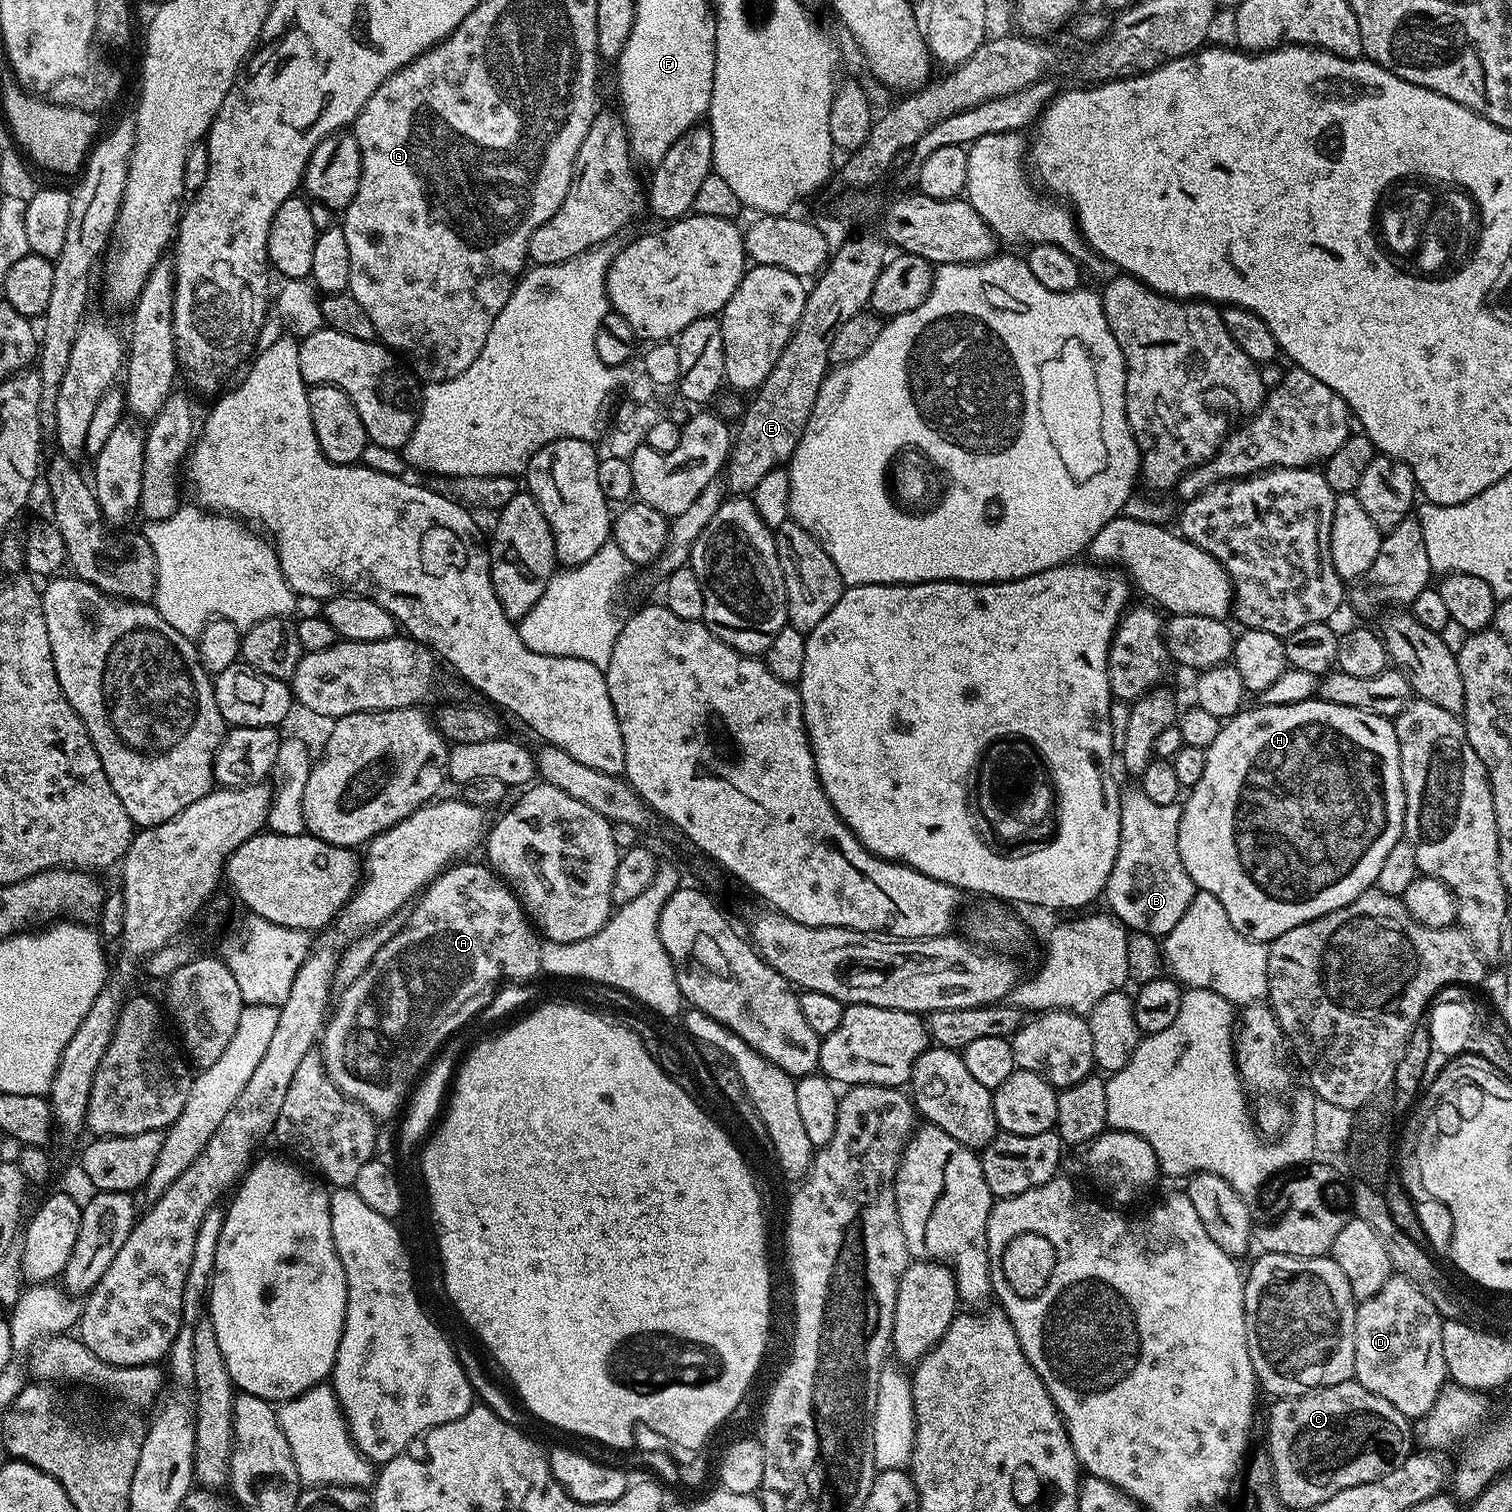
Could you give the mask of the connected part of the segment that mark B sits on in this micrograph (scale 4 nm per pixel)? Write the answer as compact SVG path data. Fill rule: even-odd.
M1156 840L1156 844L1136 844L1140 852L1136 852L1136 864L1144 864L1144 872L1114 872L1110 870L1110 878L1106 889L1107 906L1112 915L1122 921L1133 933L1141 932L1153 938L1163 938L1178 926L1178 918L1186 914L1186 906L1196 897L1196 883L1186 874L1186 866L1182 866L1182 858L1178 854L1178 844L1164 844L1164 840Z

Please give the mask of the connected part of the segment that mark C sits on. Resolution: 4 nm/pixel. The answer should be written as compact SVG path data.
M1354 1378L1338 1382L1338 1386L1326 1386L1306 1393L1305 1396L1285 1396L1277 1399L1268 1412L1268 1441L1266 1447L1274 1466L1276 1493L1285 1509L1310 1510L1326 1498L1334 1498L1341 1490L1362 1486L1362 1482L1374 1482L1390 1470L1398 1470L1402 1462L1414 1451L1414 1428L1407 1416L1403 1416L1386 1398L1370 1394Z

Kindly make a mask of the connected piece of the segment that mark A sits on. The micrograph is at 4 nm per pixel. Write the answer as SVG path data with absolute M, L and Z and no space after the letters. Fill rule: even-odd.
M457 862L445 868L424 889L404 928L402 924L380 947L378 954L374 954L370 966L366 966L366 970L362 970L362 974L343 989L340 1005L337 1008L335 1005L324 1025L322 1055L328 1076L351 1100L357 1100L381 1121L401 1111L406 1097L436 1052L460 1032L463 1024L483 1013L490 993L497 985L501 982L528 982L535 972L541 971L542 940L532 921L524 915L524 908L516 899L515 892L491 867L483 863L464 863L468 862Z

